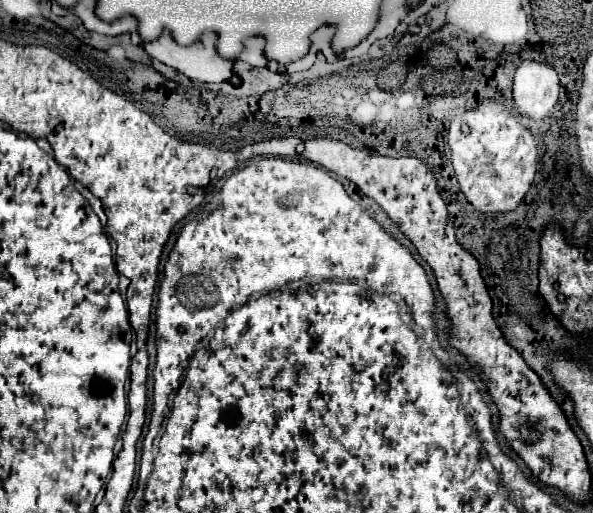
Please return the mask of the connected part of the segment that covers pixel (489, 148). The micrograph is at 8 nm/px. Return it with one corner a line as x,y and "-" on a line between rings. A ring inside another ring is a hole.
484,100
478,104
476,110
464,112
462,116
454,118
448,130
448,146
452,152
452,166
460,184
460,190
464,192
466,200
478,210
478,212
510,212
514,210
522,198
526,196
534,174
536,174
536,138
530,134
528,128
524,128
514,116
514,112
506,112
504,104
496,100

